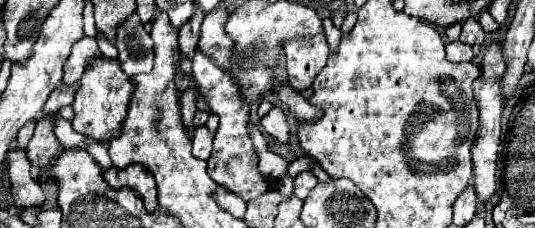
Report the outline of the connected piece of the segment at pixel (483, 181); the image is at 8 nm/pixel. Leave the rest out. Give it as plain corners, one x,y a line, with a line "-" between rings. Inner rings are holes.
490,45
484,53
482,63
482,77
474,81
474,97
480,111
480,127
472,145
472,165
474,165
474,179
472,185
478,195
478,203
486,203
496,193
496,161
498,161
498,143
500,143
500,117
502,117
502,93
500,93
500,77
506,71
504,59
502,59
502,47

